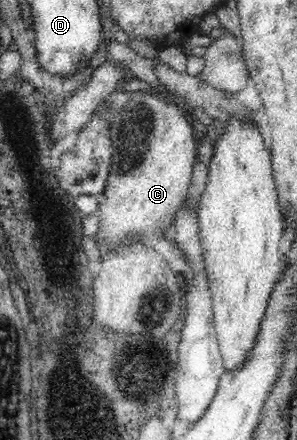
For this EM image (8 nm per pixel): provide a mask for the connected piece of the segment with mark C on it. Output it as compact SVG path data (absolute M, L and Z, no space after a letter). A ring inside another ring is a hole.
M145 89L137 90L123 109L114 111L110 124L113 157L109 179L96 212L98 223L97 235L94 236L103 252L119 244L120 237L126 233L134 233L148 244L151 237L163 236L188 194L195 163L198 161L196 131L193 131L187 107L177 97L167 93L145 93Z

